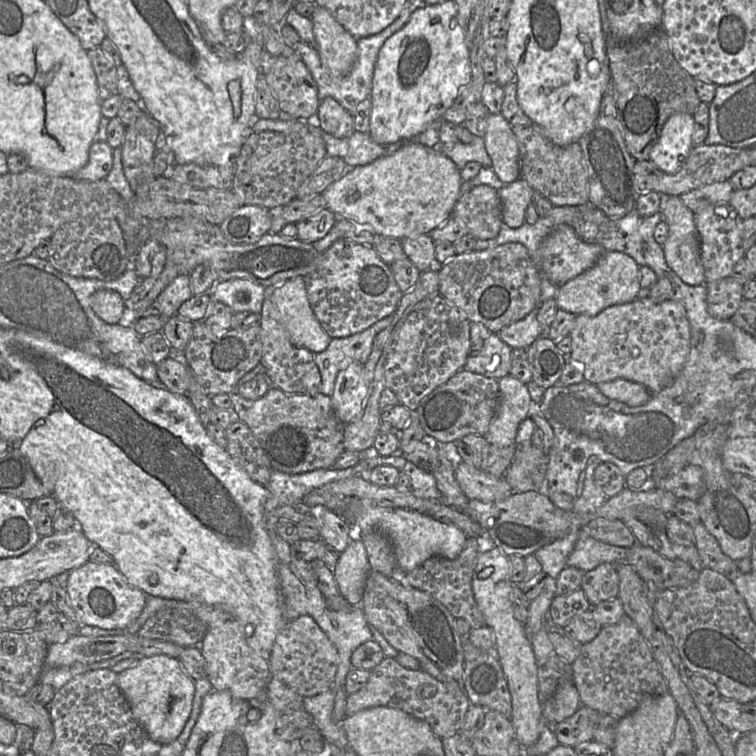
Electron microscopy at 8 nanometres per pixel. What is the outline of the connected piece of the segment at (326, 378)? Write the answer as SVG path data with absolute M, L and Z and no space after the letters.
M393 313L375 322L367 329L347 337L332 338L328 347L314 355L321 374L319 393L331 396L338 373L351 362L364 364L372 349L375 336L390 325Z

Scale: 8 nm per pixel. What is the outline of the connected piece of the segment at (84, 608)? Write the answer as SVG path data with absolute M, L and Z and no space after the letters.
M87 561L71 571L66 591L76 612L80 625L95 626L101 629L126 629L143 611L147 596L142 590L127 583L124 575L113 563Z

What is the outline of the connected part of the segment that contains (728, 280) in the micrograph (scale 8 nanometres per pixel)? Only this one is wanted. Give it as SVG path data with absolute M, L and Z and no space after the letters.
M725 277L705 286L709 314L720 320L730 320L743 299L743 284L733 277Z

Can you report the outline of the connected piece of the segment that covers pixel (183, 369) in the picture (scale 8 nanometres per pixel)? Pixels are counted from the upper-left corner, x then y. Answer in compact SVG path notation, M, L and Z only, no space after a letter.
M170 355L156 365L156 372L162 387L176 395L187 395L189 368L182 355Z

